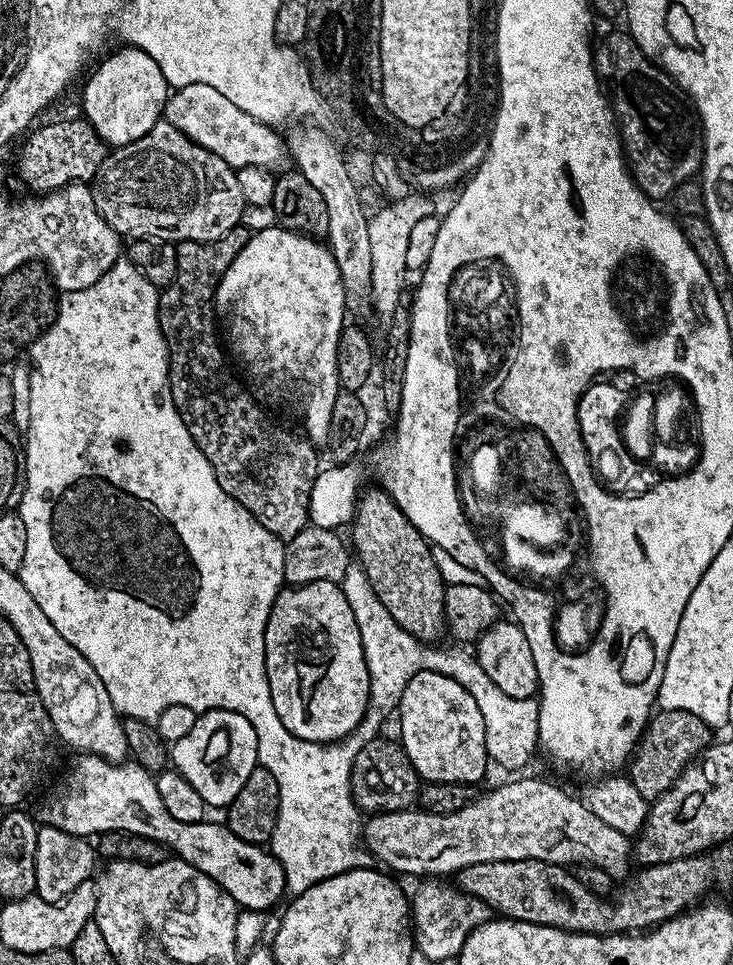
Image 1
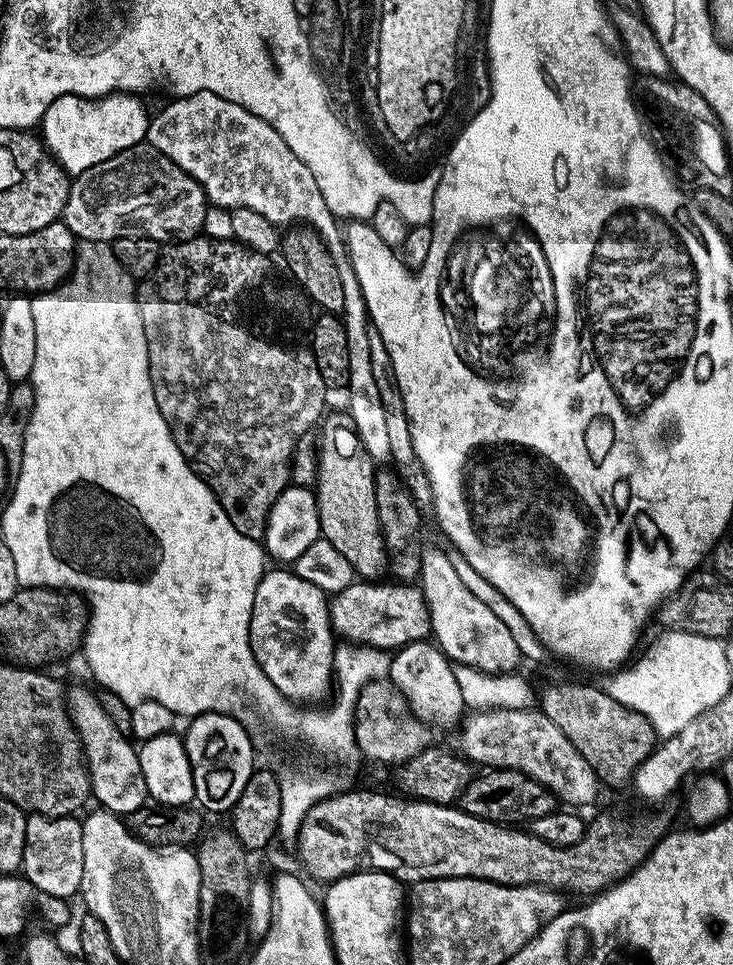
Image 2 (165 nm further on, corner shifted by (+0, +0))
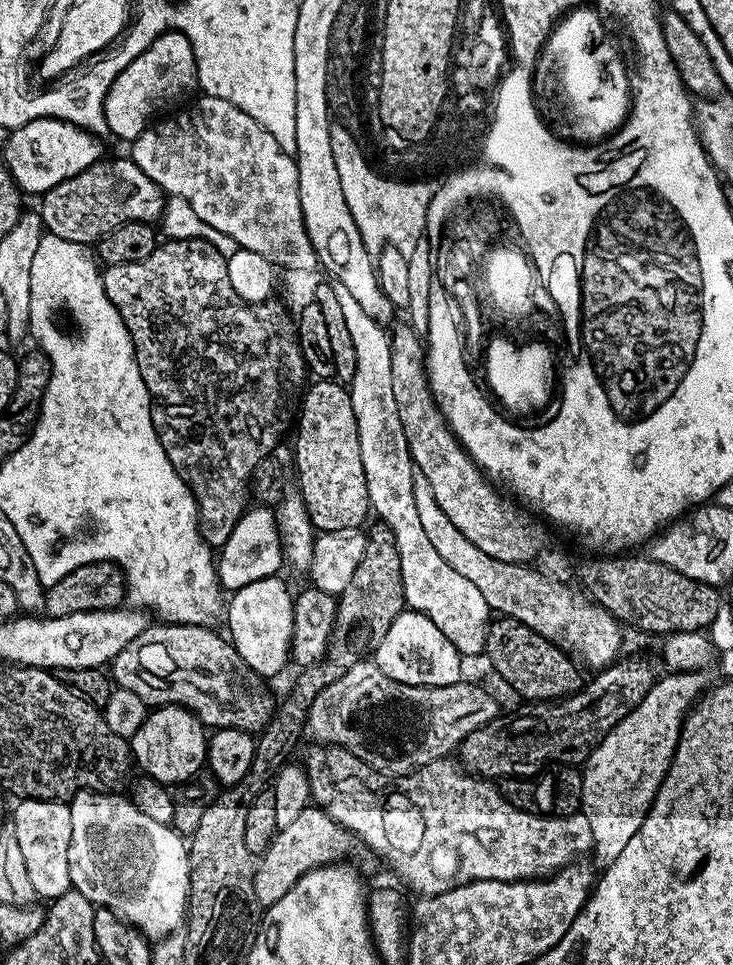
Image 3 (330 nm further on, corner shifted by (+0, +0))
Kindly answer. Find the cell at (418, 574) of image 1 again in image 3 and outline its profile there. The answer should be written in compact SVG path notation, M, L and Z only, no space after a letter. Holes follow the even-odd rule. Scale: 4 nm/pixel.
M335 379L312 382L300 404L300 421L296 424L296 476L300 479L299 494L317 533L360 528L363 520L370 516L366 470L358 446L358 418L354 418L352 394Z

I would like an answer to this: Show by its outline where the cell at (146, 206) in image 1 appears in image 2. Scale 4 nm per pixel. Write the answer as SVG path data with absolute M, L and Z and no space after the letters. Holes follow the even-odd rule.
M145 142L135 144L130 150L122 150L122 154L114 154L114 158L106 158L106 162L98 162L98 166L90 166L90 170L75 177L68 190L62 223L77 241L111 242L127 236L145 236L167 246L201 235L209 207L202 185L190 173L181 170L170 158Z

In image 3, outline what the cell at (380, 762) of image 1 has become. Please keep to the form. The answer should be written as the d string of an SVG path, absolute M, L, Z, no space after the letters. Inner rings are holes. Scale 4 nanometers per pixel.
M617 659L608 667L597 671L589 688L588 685L581 687L579 692L573 692L559 702L540 702L535 706L524 706L528 708L522 709L517 716L505 715L466 734L466 738L458 745L458 760L464 771L485 778L536 778L547 769L544 768L547 764L556 764L559 760L564 764L583 765L588 755L602 742L602 738L606 738L606 734L610 734L610 730L614 730L614 726L618 726L618 722L626 718L626 714L630 714L640 705L642 698L646 698L646 694L658 679L657 673L652 673L652 668L646 661L624 659Z

